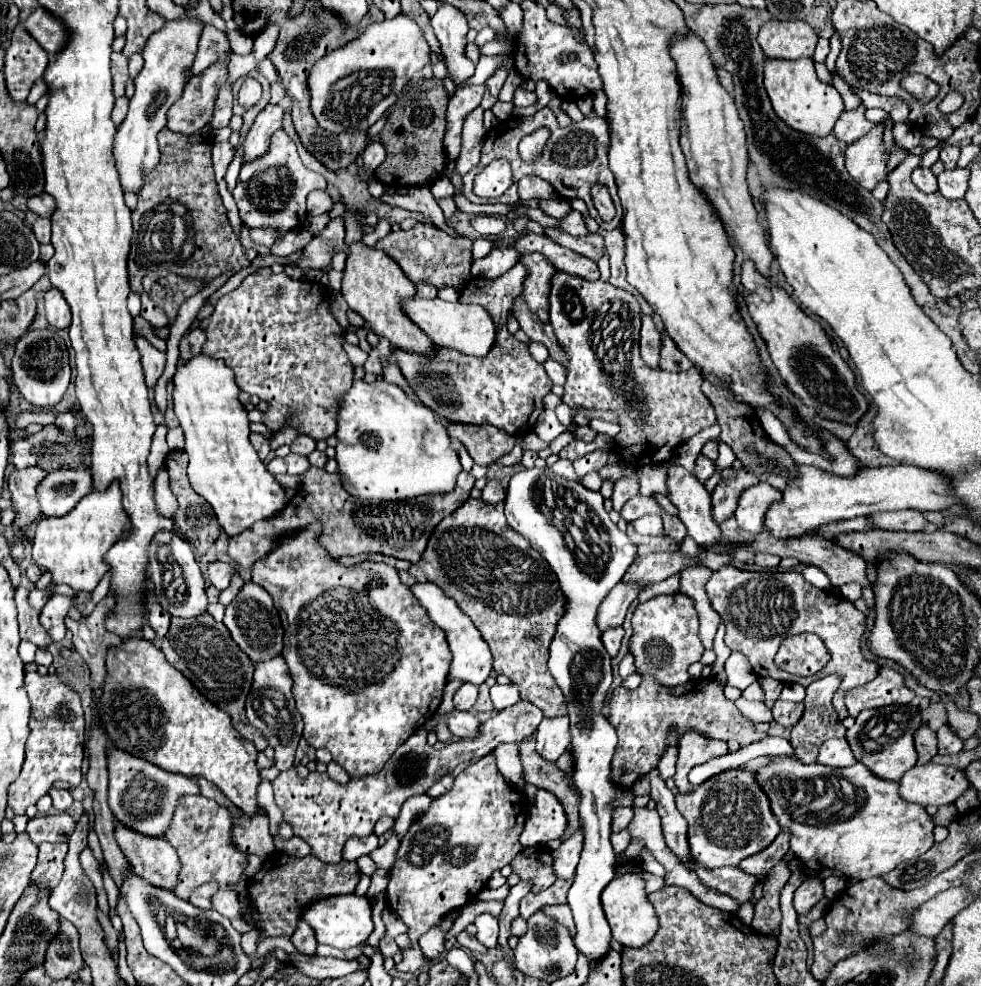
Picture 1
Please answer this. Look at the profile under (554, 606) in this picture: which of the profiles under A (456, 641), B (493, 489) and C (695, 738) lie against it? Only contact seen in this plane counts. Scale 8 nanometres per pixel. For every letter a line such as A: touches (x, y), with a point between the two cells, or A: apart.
A: touches (465, 614)
B: touches (490, 502)
C: apart

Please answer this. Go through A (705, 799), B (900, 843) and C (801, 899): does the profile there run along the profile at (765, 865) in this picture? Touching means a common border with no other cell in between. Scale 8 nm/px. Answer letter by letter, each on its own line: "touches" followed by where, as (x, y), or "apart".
A: touches (760, 850)
B: touches (789, 838)
C: apart

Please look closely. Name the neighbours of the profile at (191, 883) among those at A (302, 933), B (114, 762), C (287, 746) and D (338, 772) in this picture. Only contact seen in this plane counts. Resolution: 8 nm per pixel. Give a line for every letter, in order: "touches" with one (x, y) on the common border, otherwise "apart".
A: apart
B: touches (175, 810)
C: apart
D: apart

